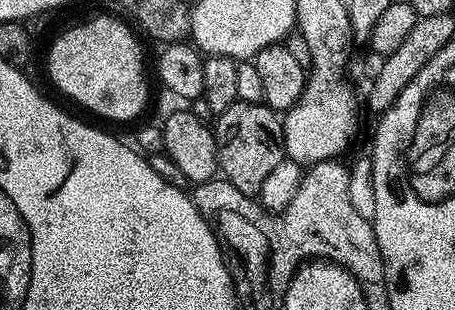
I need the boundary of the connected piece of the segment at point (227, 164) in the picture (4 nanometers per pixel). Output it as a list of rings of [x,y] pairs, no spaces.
[[[234,102],[232,106],[214,119],[215,142],[219,145],[219,168],[222,177],[231,181],[233,188],[252,196],[271,178],[271,173],[285,162],[283,149],[283,118],[265,104],[257,102]]]

